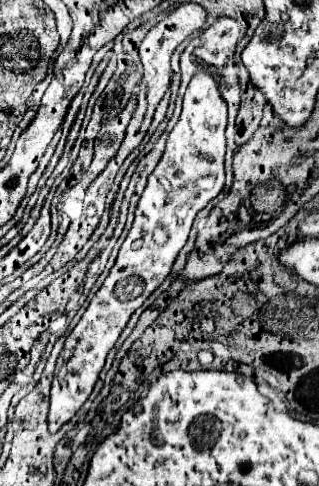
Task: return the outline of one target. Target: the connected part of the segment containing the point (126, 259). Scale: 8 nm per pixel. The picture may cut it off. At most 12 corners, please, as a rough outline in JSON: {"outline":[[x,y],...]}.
{"outline":[[195,73],[117,261],[57,359],[57,433],[223,191],[227,103]]}

